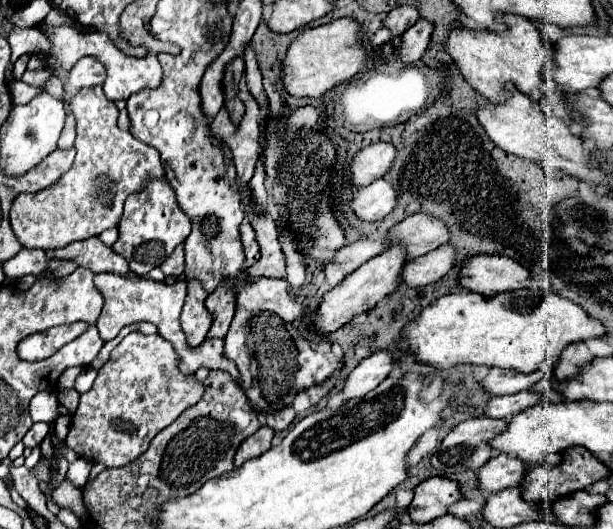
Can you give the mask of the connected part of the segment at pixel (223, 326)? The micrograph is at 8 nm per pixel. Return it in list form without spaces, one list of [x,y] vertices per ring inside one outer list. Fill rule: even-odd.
[[[222,281],[216,288],[214,293],[206,299],[206,309],[212,313],[212,327],[210,333],[206,333],[208,337],[218,337],[222,339],[230,327],[230,321],[235,314],[236,283]]]

